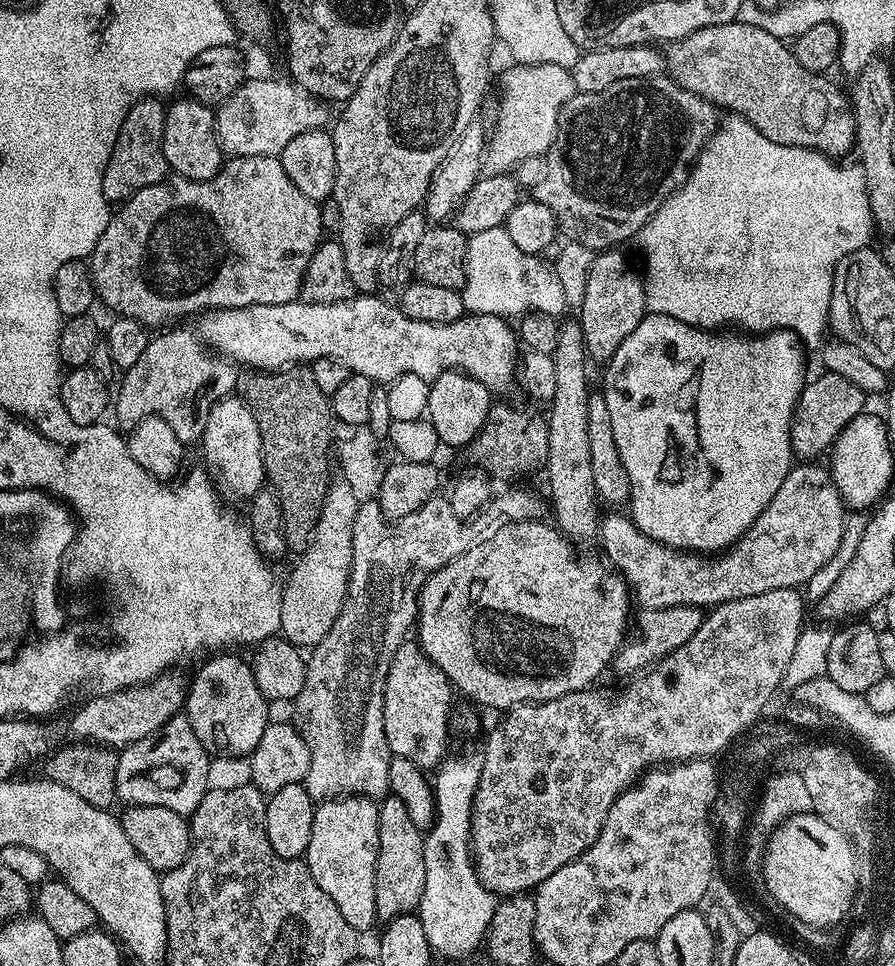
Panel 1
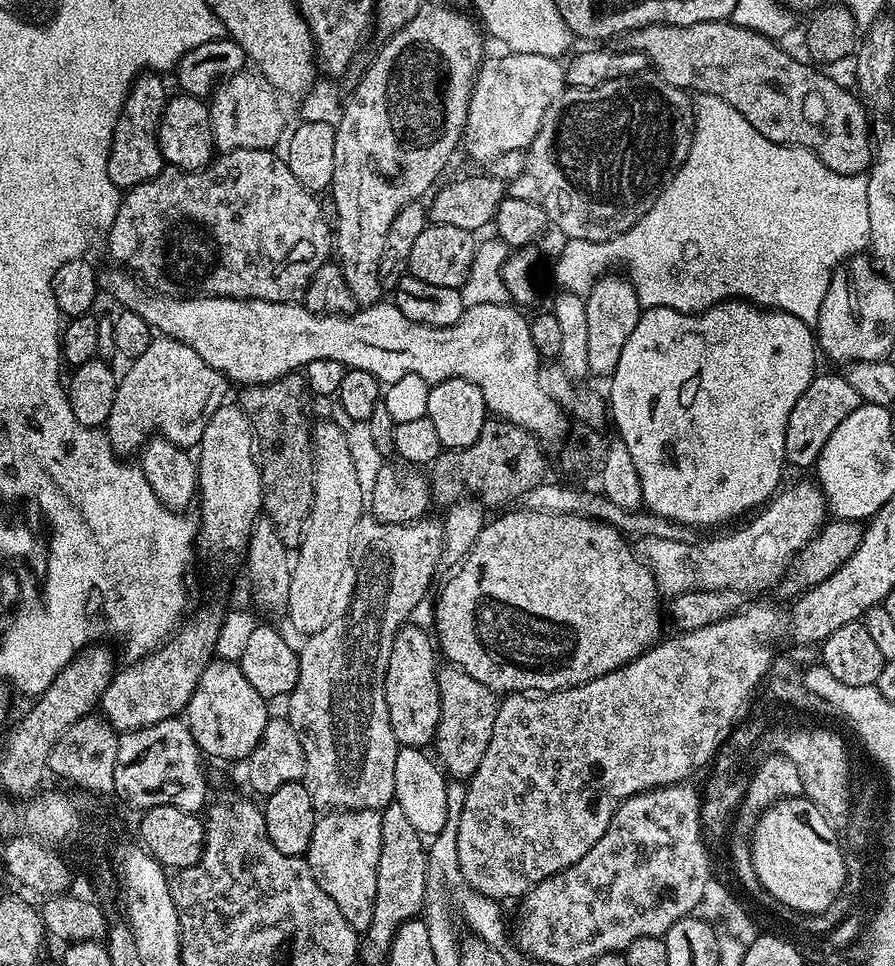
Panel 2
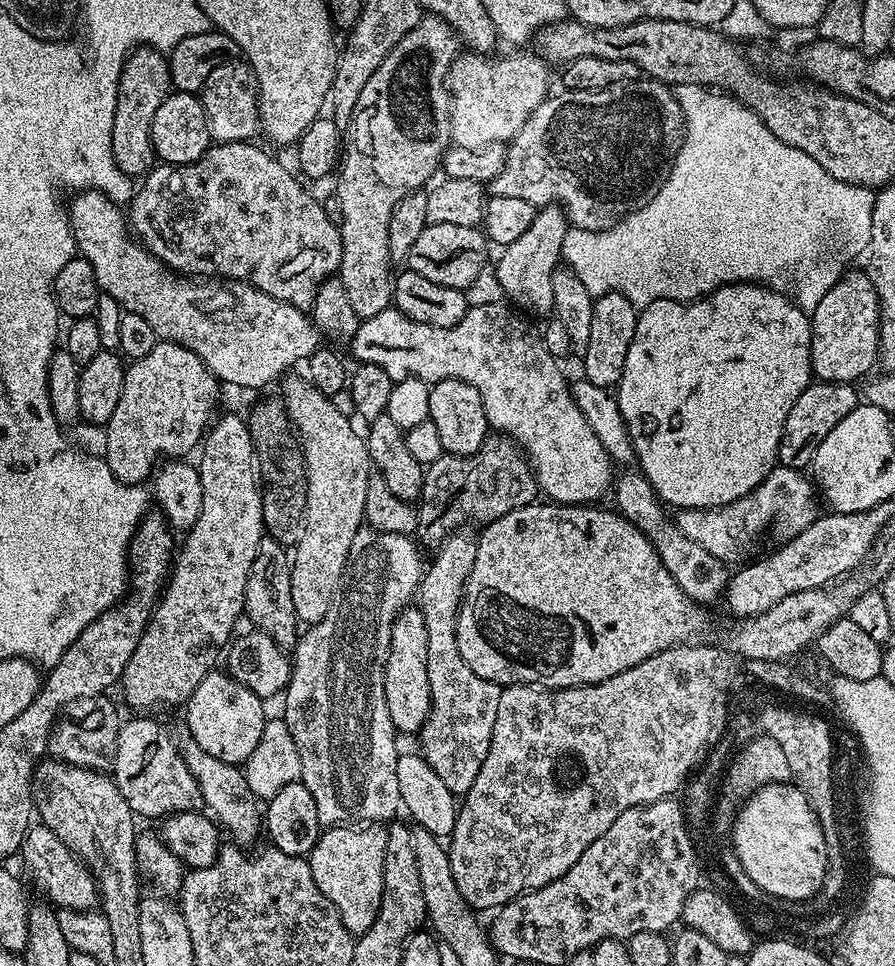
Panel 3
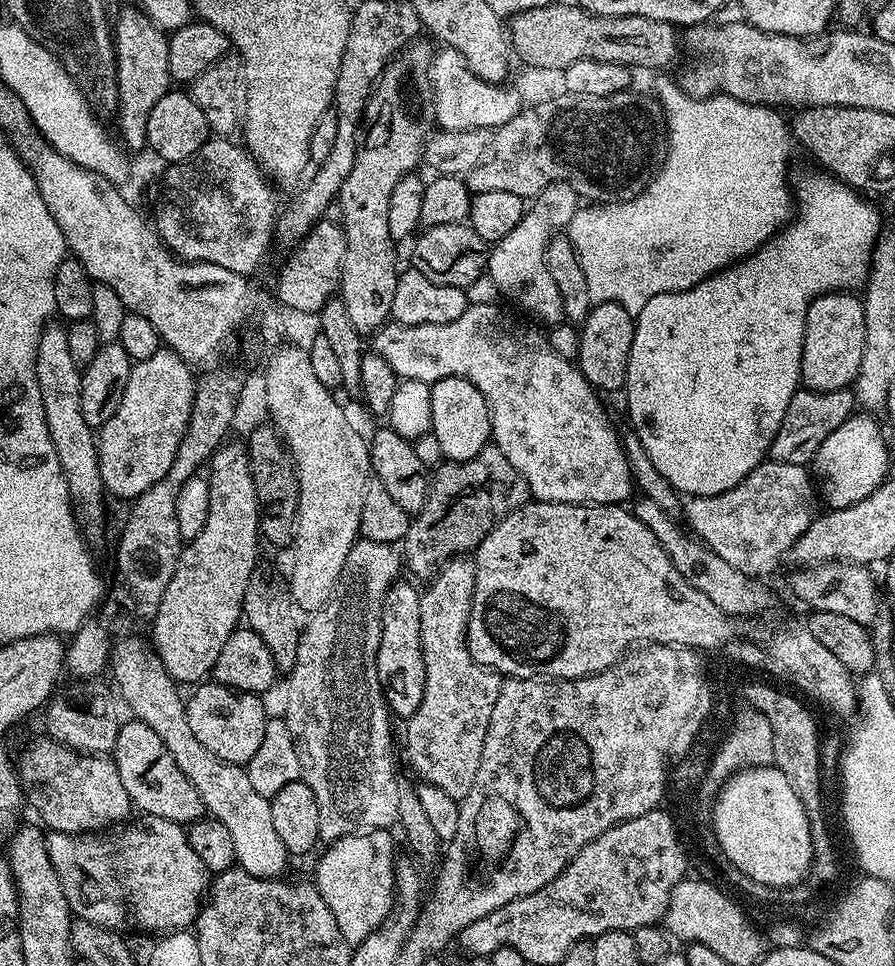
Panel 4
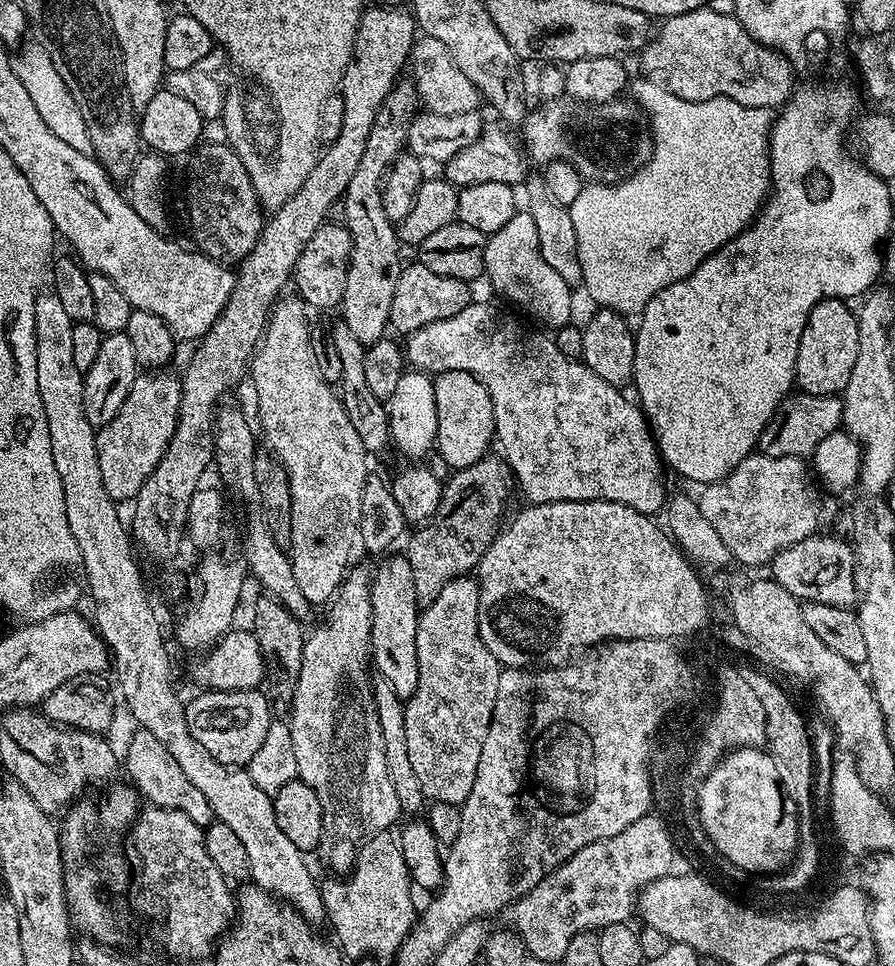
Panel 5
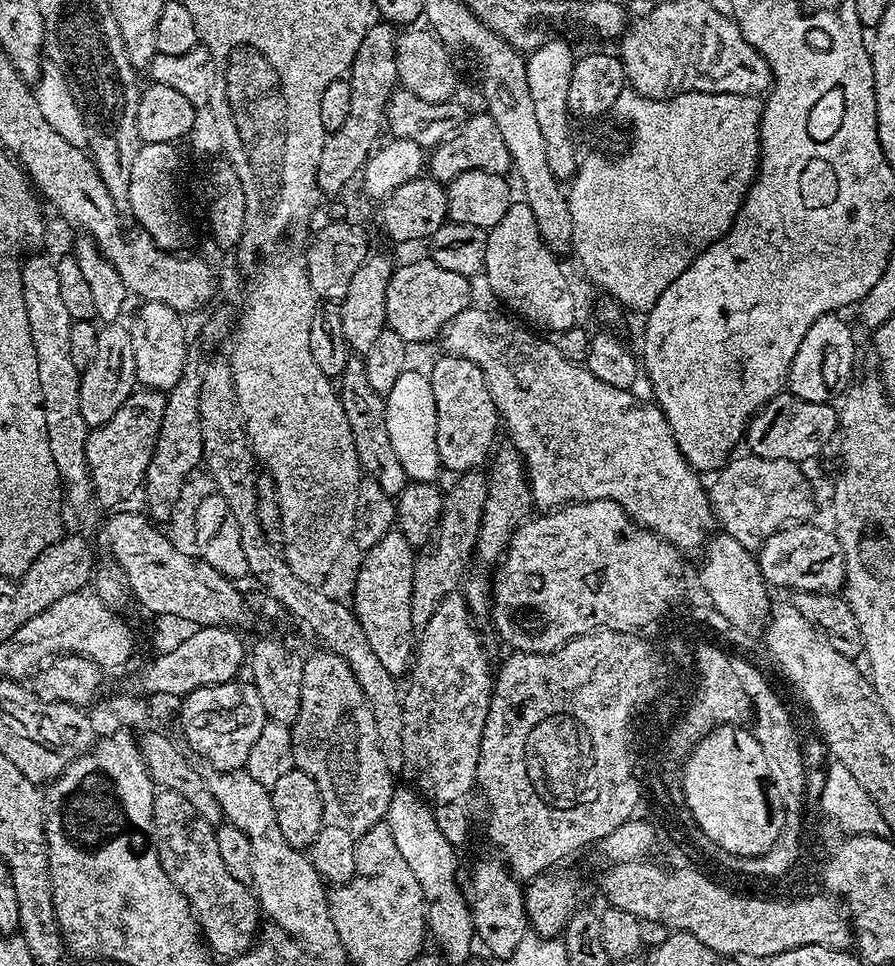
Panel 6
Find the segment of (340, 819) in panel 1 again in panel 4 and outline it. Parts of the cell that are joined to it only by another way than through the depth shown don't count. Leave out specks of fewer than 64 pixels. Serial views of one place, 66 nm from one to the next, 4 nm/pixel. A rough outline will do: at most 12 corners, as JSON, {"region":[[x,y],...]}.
{"region":[[387,828],[333,840],[314,883],[361,944],[396,901]]}

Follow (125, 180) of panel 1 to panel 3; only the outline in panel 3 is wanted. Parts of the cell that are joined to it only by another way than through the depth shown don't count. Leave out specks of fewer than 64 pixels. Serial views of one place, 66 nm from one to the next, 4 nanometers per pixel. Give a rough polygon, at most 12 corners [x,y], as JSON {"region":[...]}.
{"region":[[168,56],[124,62],[112,153],[133,178],[152,171],[154,114],[173,91]]}

